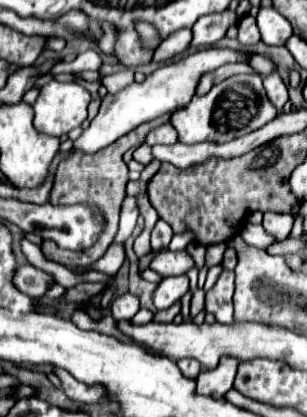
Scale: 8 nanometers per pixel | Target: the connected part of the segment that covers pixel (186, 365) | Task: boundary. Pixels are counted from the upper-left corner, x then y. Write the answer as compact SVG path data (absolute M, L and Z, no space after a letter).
M184 358L184 360L180 360L180 362L178 362L178 368L180 368L182 374L188 376L188 378L196 378L198 372L202 370L200 364L198 364L198 360L192 360L192 358Z

